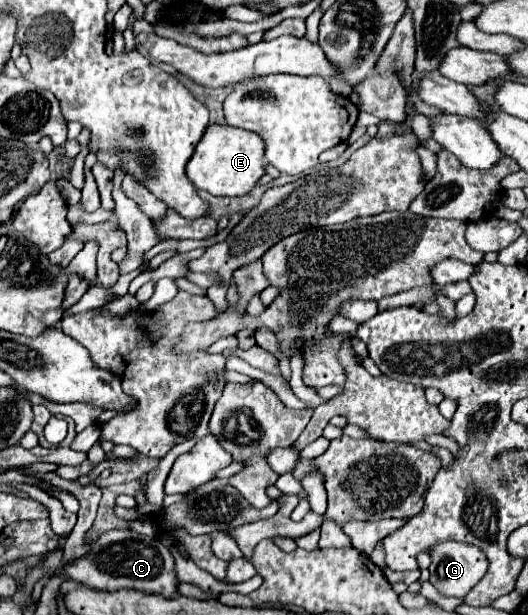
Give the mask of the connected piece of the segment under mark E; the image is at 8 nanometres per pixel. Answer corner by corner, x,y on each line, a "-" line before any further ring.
211,123
199,139
189,163
187,163
187,177
195,185
195,189
203,189
211,195
219,197
237,197
249,193
259,177
265,173
265,157
263,157
263,141
259,135
237,129
231,125
217,125

